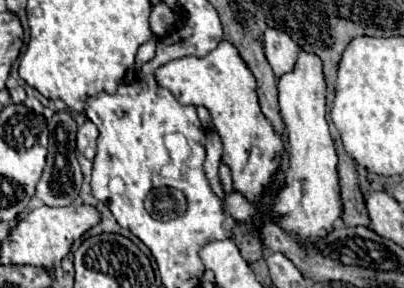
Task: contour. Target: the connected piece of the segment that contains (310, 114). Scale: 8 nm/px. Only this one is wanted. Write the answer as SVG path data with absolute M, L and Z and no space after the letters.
M299 50L295 68L283 74L277 82L279 88L279 108L283 122L287 126L287 152L289 168L283 190L279 190L273 216L275 222L285 232L297 232L301 240L315 242L333 230L333 222L341 214L339 204L339 182L337 182L337 154L333 138L329 134L329 124L325 120L325 76L323 62L319 56Z

